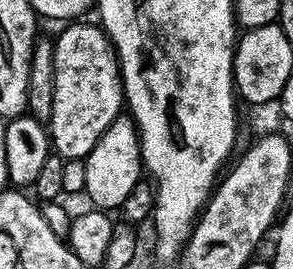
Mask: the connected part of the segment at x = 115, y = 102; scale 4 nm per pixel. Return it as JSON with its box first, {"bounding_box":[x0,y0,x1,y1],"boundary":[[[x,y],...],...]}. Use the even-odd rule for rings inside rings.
{"bounding_box":[50,21,124,159],"boundary":[[[72,21],[54,42],[54,105],[50,120],[50,143],[55,154],[61,159],[88,158],[94,145],[106,133],[106,129],[121,114],[124,102],[124,84],[120,81],[120,63],[116,60],[116,50],[112,47],[104,28],[95,22]]]}

